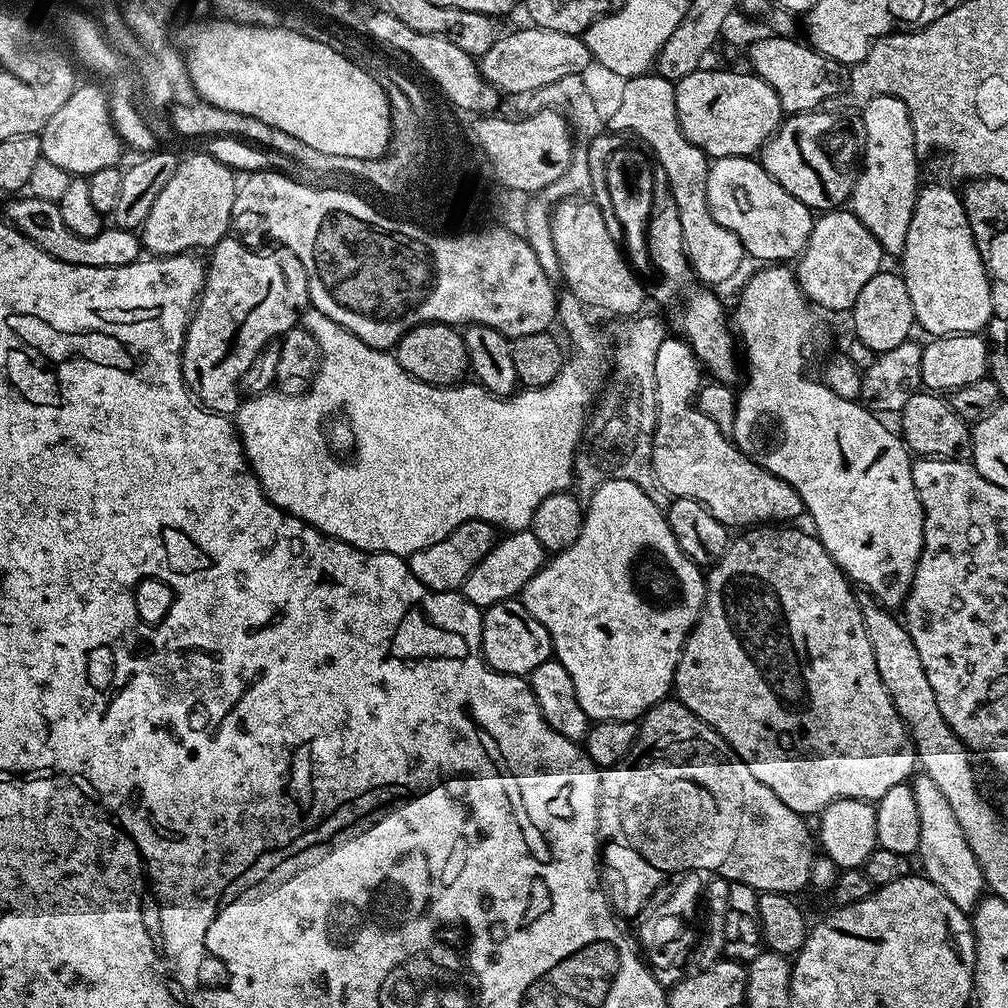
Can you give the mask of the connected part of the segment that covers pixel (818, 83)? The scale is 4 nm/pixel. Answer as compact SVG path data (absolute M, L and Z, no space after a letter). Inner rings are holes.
M769 34L764 40L758 40L746 48L751 71L761 76L778 94L781 113L815 112L821 107L823 100L832 100L836 95L845 91L849 73L845 65L834 58L826 58L818 50L814 50L807 43L799 44L788 36Z

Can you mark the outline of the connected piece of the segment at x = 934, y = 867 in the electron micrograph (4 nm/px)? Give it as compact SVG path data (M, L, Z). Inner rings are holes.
M920 774L911 781L914 802L918 805L918 846L916 852L920 856L923 875L928 877L954 906L963 912L971 913L980 903L986 892L984 875L978 866L978 858L974 858L974 850L967 845L962 827L954 818L949 799L938 790L937 783L932 782L925 774Z

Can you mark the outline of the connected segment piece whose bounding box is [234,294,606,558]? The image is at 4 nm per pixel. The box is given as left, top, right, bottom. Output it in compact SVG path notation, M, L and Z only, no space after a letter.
M561 295L558 300L558 324L568 331L570 355L565 359L558 378L541 388L524 388L513 392L511 396L495 396L493 392L487 392L475 382L447 386L422 382L406 374L406 370L402 370L391 351L366 346L362 338L338 326L334 318L326 318L322 310L309 307L302 317L302 327L314 334L314 342L318 342L320 368L312 379L312 385L301 396L288 396L279 390L267 390L249 395L241 403L234 414L234 423L240 442L244 445L244 456L248 459L248 465L252 467L252 473L258 478L264 496L269 502L281 508L283 512L290 513L294 518L314 526L320 532L333 536L335 540L346 542L350 546L362 549L363 552L389 552L407 558L426 546L434 546L434 542L442 542L446 534L450 534L467 520L485 520L505 533L531 529L534 510L538 510L538 505L550 498L550 494L573 487L572 459L576 457L576 447L580 445L580 438L584 435L584 425L590 415L590 409L606 379L606 348L604 352L604 344L600 341L595 326L588 321L587 314L589 315L577 296Z

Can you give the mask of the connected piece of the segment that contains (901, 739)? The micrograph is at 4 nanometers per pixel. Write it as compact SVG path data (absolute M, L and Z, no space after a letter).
M752 526L741 531L740 536L729 543L726 554L716 564L711 565L706 576L708 589L704 599L704 609L700 621L692 627L686 638L680 661L676 667L675 699L688 707L697 718L706 722L721 738L732 747L750 766L750 774L770 786L790 810L808 818L824 811L835 800L854 798L875 802L890 790L890 786L905 783L917 771L915 746L908 737L906 726L878 674L874 662L874 650L870 650L870 638L866 638L866 626L862 622L856 592L847 576L830 558L822 542L811 531L803 532L800 526Z

